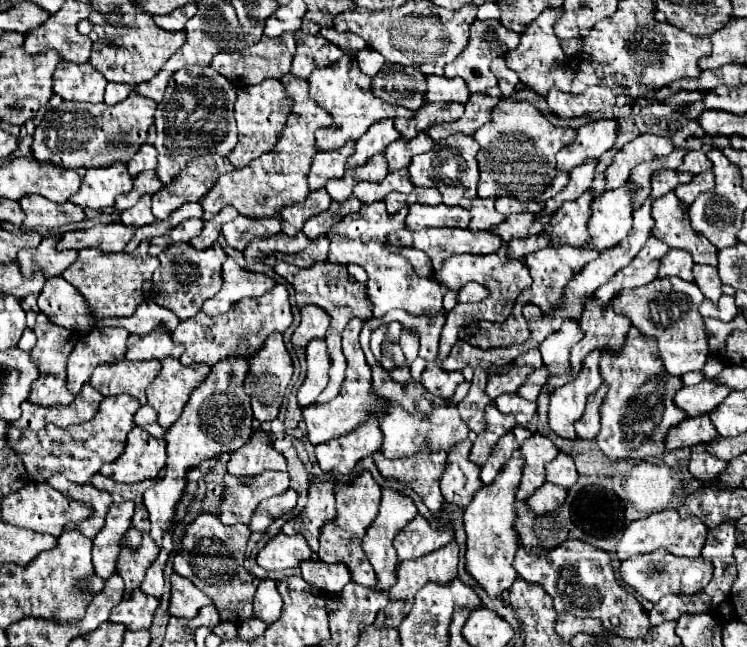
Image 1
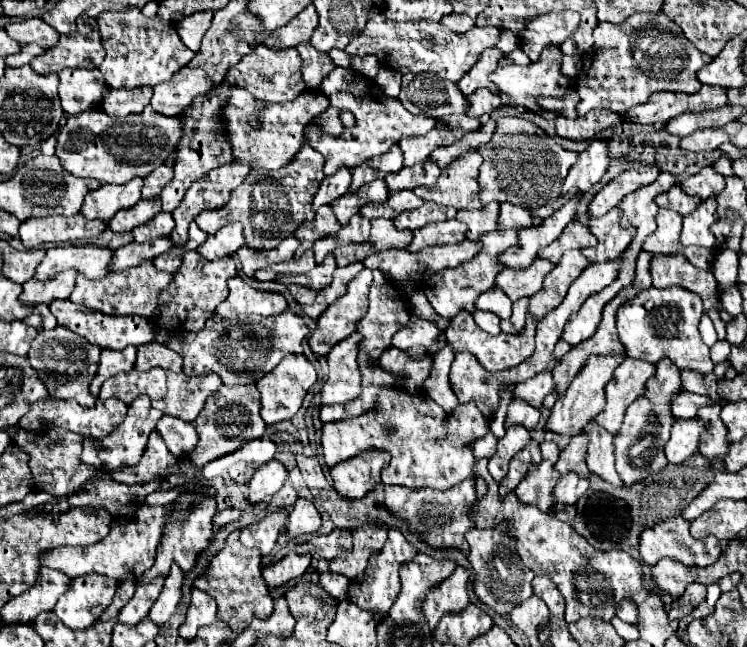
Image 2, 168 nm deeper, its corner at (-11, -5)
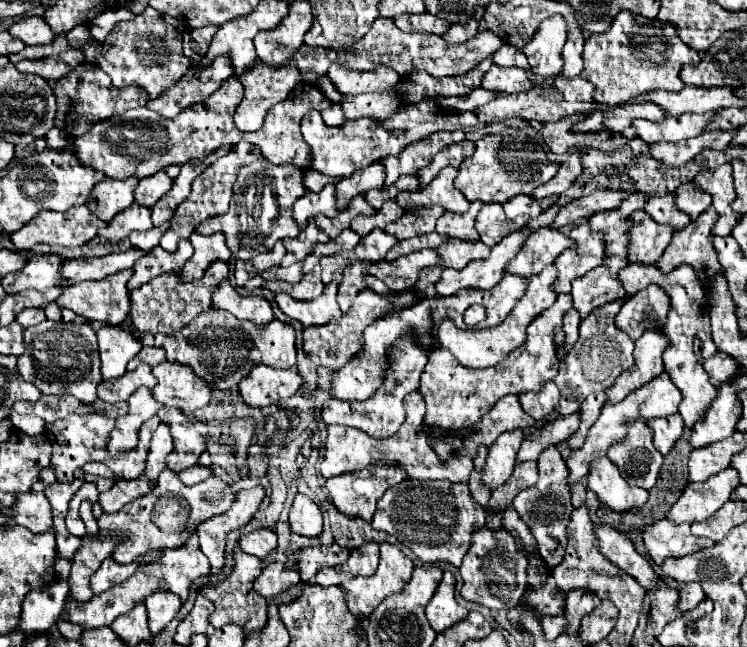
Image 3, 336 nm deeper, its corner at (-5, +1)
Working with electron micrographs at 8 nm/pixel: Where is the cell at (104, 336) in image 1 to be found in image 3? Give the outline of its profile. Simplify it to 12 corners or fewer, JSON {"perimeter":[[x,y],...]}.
{"perimeter":[[121,325],[97,329],[103,379],[117,379],[141,351]]}

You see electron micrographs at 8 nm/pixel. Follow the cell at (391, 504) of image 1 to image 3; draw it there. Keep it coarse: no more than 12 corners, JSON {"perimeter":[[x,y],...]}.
{"perimeter":[[381,545],[373,577],[345,581],[349,611],[371,615],[401,593],[413,561]]}

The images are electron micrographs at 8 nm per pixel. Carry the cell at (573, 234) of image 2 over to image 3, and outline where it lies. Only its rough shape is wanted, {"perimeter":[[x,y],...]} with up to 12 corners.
{"perimeter":[[541,227],[505,273],[537,275],[569,247],[565,233]]}

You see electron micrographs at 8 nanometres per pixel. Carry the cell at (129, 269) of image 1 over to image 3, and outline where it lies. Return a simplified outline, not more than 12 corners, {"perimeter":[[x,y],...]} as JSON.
{"perimeter":[[131,269],[65,287],[55,301],[85,321],[121,325]]}

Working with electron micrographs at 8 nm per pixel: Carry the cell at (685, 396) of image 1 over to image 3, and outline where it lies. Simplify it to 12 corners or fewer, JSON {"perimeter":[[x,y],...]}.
{"perimeter":[[667,373],[605,405],[585,445],[567,459],[569,483],[625,441],[627,421],[677,413],[681,391]]}

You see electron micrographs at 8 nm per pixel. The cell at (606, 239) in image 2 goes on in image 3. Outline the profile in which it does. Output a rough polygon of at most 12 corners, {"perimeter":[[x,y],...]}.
{"perimeter":[[587,219],[569,231],[575,248],[557,261],[555,293],[569,293],[571,281],[603,261],[601,235]]}

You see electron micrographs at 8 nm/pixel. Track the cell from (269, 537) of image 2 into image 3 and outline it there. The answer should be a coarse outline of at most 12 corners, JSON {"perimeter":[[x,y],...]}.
{"perimeter":[[267,529],[241,537],[239,547],[265,559],[277,547],[277,535]]}

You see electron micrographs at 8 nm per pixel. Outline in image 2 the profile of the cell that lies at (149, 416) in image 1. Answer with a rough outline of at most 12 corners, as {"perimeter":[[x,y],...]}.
{"perimeter":[[163,415],[155,429],[175,457],[183,457],[197,439],[195,427]]}

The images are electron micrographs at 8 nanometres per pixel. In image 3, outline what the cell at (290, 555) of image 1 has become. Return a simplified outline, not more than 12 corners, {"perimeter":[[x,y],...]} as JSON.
{"perimeter":[[269,563],[253,589],[271,599],[299,585],[297,569]]}

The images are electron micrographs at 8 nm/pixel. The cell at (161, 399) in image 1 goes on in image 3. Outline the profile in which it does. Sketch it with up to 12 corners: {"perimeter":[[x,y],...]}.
{"perimeter":[[161,363],[153,397],[175,409],[201,409],[207,381],[181,363]]}

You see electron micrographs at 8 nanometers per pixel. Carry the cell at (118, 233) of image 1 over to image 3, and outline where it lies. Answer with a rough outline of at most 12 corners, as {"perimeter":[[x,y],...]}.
{"perimeter":[[33,257],[21,271],[3,277],[7,295],[61,285],[63,261]]}

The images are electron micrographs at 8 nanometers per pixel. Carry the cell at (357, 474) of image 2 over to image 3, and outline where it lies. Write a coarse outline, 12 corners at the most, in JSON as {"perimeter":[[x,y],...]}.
{"perimeter":[[369,465],[325,483],[349,519],[371,521],[381,495],[407,479]]}

